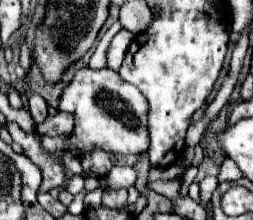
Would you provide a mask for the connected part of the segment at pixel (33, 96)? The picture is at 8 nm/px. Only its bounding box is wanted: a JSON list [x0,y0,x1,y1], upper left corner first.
[26,88,48,124]

